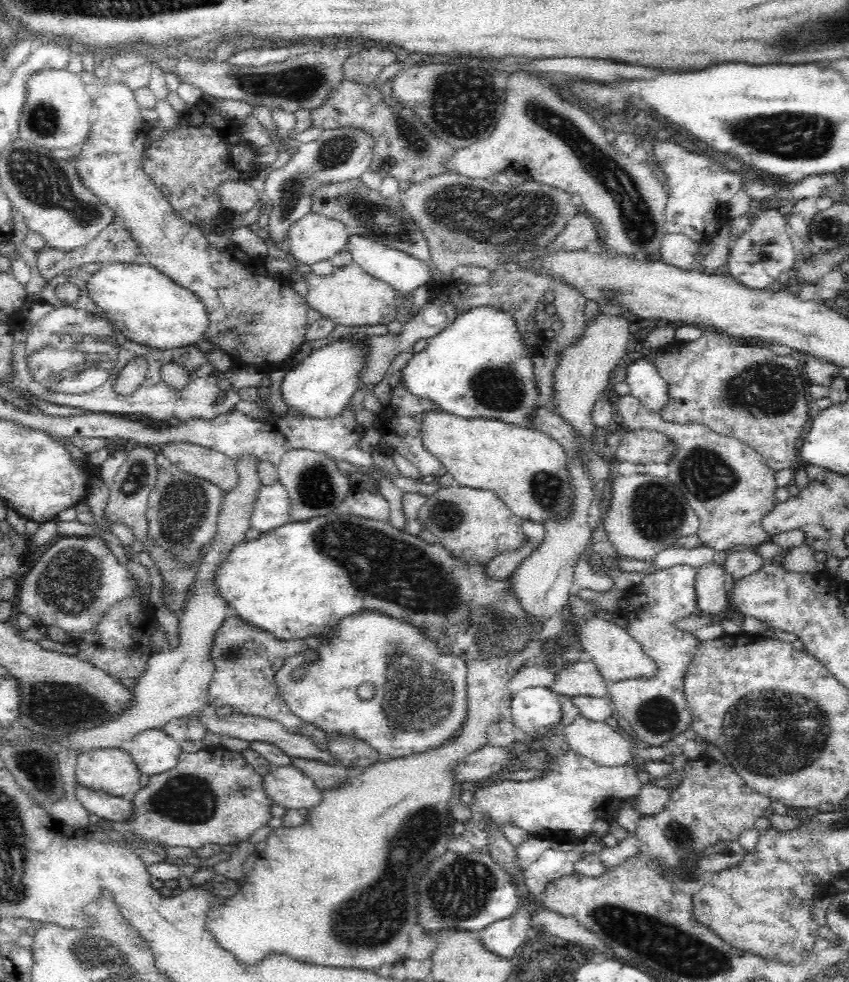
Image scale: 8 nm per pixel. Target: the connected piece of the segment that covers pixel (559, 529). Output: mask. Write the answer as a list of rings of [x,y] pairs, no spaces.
[[[569,459],[571,466],[572,484],[575,486],[575,508],[572,518],[563,519],[558,522],[548,522],[545,525],[545,537],[541,545],[538,545],[536,552],[528,560],[520,563],[520,566],[511,575],[512,583],[515,584],[516,595],[519,601],[535,618],[543,618],[545,622],[556,615],[559,609],[568,605],[568,597],[573,594],[575,587],[573,584],[574,567],[578,558],[588,548],[591,540],[591,528],[589,525],[589,509],[594,499],[592,483],[588,481],[584,469],[576,461]]]

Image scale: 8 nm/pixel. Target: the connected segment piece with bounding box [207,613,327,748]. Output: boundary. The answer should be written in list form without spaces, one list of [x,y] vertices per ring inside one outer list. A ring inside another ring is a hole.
[[[232,613],[215,634],[212,648],[215,674],[209,685],[207,701],[217,708],[231,706],[233,714],[264,717],[279,722],[288,732],[311,738],[316,746],[327,748],[327,732],[292,714],[279,689],[276,675],[296,652],[304,654],[308,660],[316,658],[318,654],[316,650],[308,648],[302,639],[280,640],[271,632]]]

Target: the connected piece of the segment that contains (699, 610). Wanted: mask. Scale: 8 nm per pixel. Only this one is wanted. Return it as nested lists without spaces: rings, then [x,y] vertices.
[[[709,562],[697,570],[694,584],[695,614],[721,616],[721,612],[729,605],[729,599],[724,589],[725,579],[726,573],[723,564]]]

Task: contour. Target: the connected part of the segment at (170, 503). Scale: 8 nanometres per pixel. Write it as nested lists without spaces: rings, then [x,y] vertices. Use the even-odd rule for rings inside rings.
[[[160,452],[155,454],[155,461],[158,467],[156,484],[150,490],[146,504],[148,522],[146,545],[164,550],[180,567],[191,569],[196,567],[196,563],[200,564],[206,546],[214,539],[225,493],[204,479],[182,472]]]

